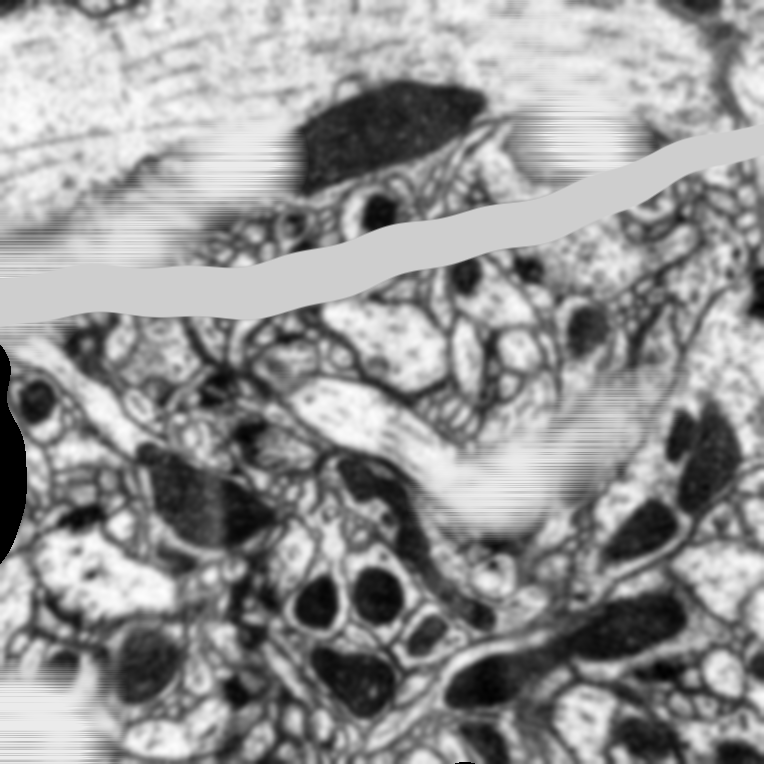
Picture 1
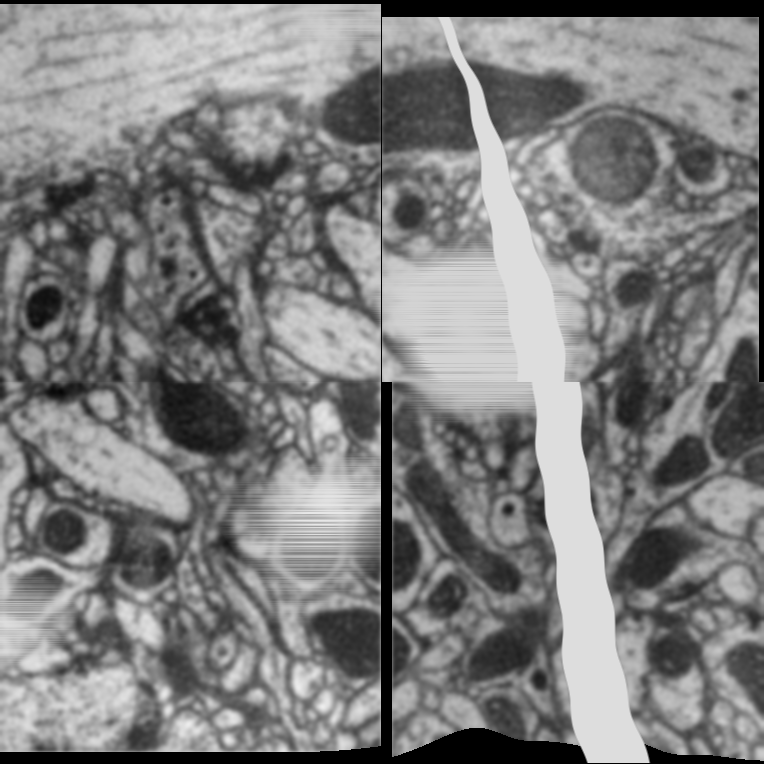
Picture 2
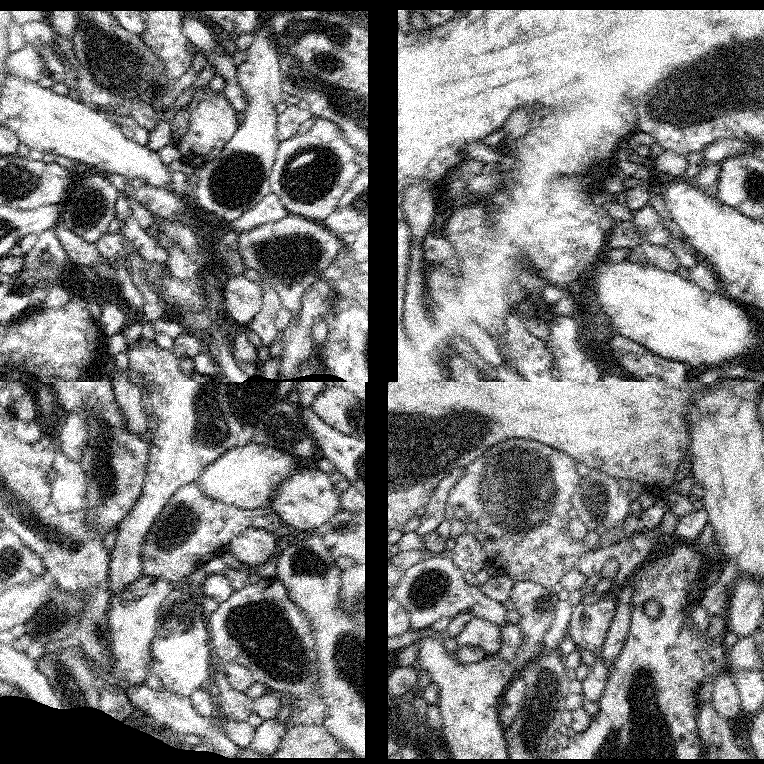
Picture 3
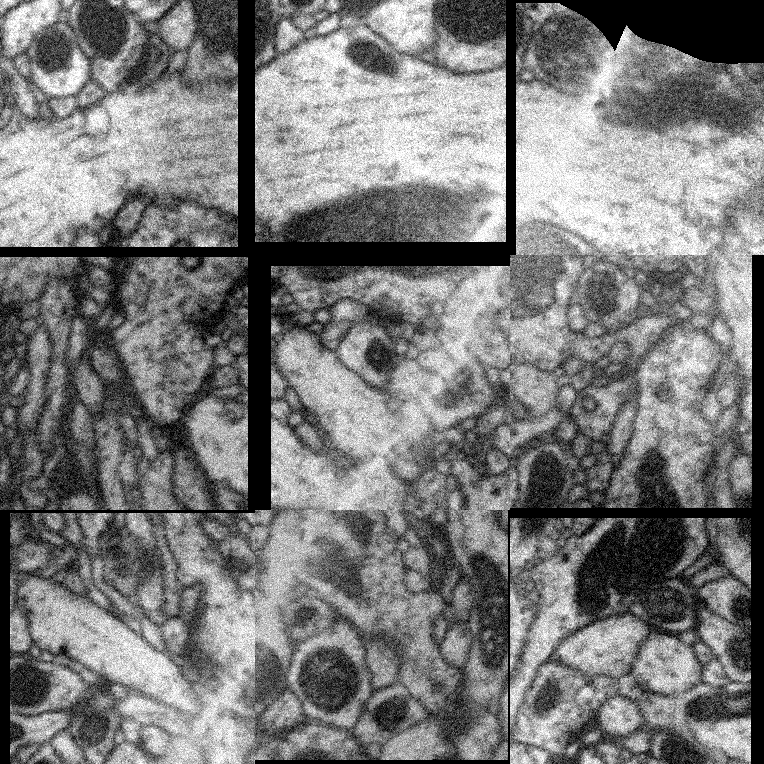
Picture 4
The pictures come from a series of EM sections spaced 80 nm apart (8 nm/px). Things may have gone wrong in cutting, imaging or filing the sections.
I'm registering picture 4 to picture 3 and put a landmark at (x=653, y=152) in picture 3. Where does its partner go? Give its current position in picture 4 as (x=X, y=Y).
(x=281, y=307)

